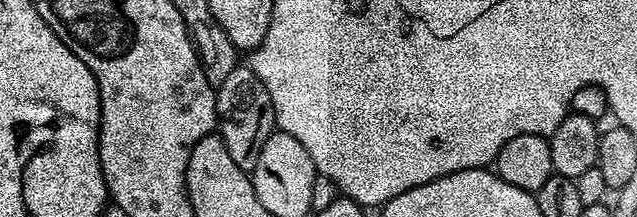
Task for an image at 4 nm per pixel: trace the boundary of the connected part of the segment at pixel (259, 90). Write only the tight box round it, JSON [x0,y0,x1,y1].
[215,66,276,174]

